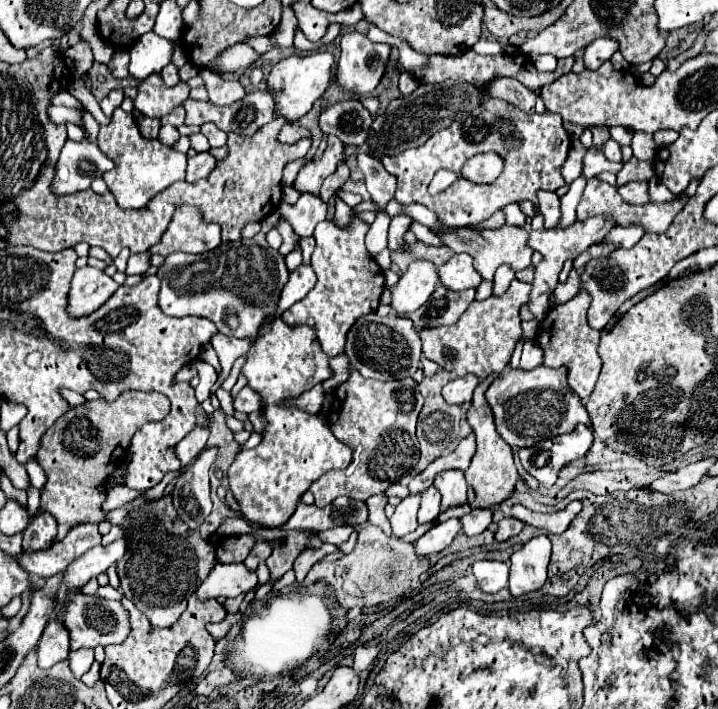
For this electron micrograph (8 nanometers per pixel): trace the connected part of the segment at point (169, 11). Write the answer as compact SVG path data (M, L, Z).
M163 1L153 31L163 39L177 41L183 33L183 27L185 27L185 23L183 23L181 7L177 5L177 1Z

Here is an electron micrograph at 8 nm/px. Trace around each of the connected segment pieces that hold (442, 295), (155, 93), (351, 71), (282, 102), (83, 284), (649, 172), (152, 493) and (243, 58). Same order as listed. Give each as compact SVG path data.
M439 285L433 291L433 295L427 299L427 303L417 311L407 313L407 317L413 321L417 331L429 327L453 325L465 313L465 309L473 299L475 299L475 289L449 291L443 285Z
M149 75L137 87L133 105L145 117L165 117L173 107L181 105L189 97L189 85L167 87L159 75Z
M349 31L341 37L341 59L339 59L339 71L337 79L347 91L355 91L359 95L371 93L383 73L389 59L389 45L373 43L367 39L367 35L359 31Z
M311 53L305 57L287 57L279 61L271 75L267 77L267 91L273 93L275 99L275 115L283 117L287 123L297 123L305 113L311 111L313 103L325 93L327 85L331 83L331 69L333 69L333 55L331 53Z
M93 267L77 269L73 273L69 289L69 303L67 303L69 315L73 315L75 319L91 315L113 295L113 291L117 291L117 287L119 285L99 269Z
M633 157L617 173L617 187L631 183L631 181L649 181L653 176L655 176L653 161L637 161Z
M180 468L179 470L175 472L169 472L164 476L161 482L159 482L155 487L149 489L149 491L146 491L146 500L154 501L157 499L160 499L164 494L165 487L172 482L172 480L175 480L184 470L183 468Z
M237 43L229 51L223 51L217 57L217 69L219 71L237 71L237 73L241 73L247 67L251 67L257 59L259 59L259 53L253 47L249 47L247 43Z

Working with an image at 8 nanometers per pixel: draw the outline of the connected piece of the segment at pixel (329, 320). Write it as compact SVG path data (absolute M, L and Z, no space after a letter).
M357 217L353 219L349 229L339 229L333 221L319 223L313 233L317 247L311 255L311 267L315 269L317 283L303 301L295 303L283 313L283 321L289 327L313 327L323 351L331 357L343 353L349 327L353 327L353 323L361 315L375 313L375 309L379 307L385 277L365 247L367 231L369 225L359 221Z

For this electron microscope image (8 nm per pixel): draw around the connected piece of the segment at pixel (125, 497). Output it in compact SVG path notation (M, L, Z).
M119 485L107 489L105 495L107 495L105 497L105 503L101 505L103 511L111 511L111 509L117 509L117 507L123 507L125 503L141 497L139 491L133 491L133 489L127 489L127 487L119 487Z

